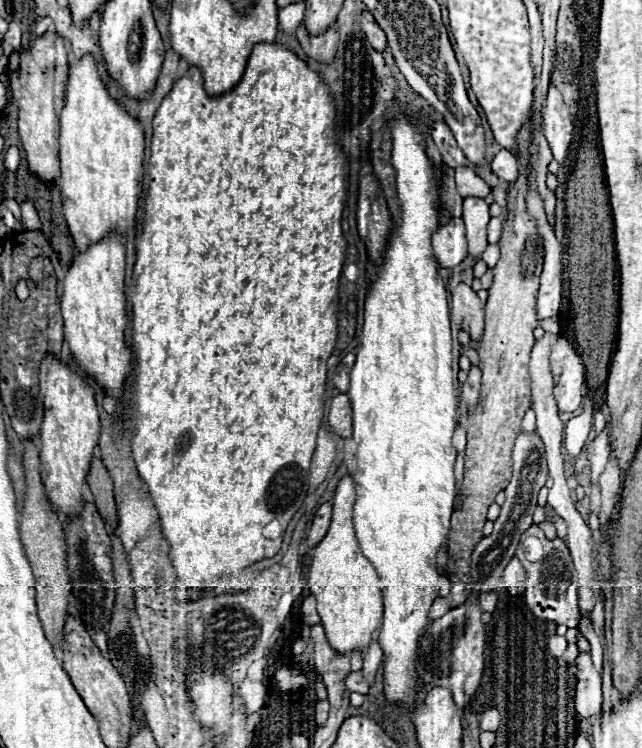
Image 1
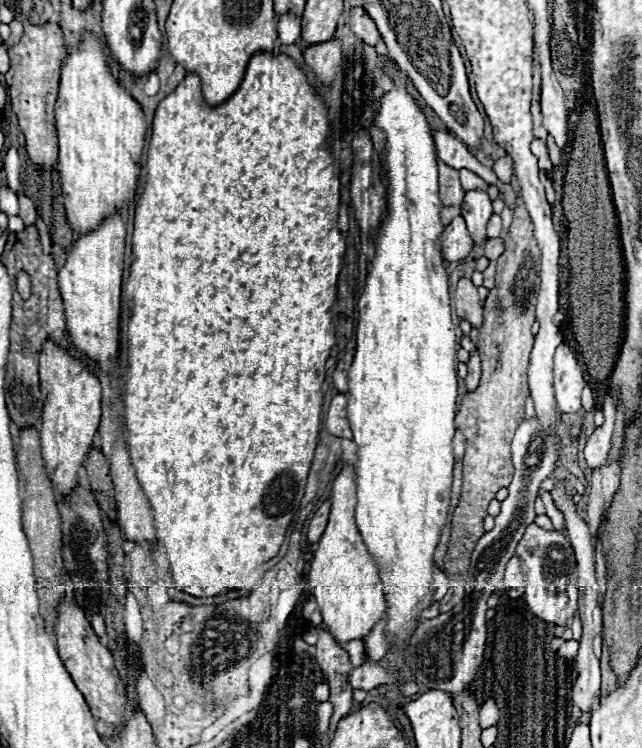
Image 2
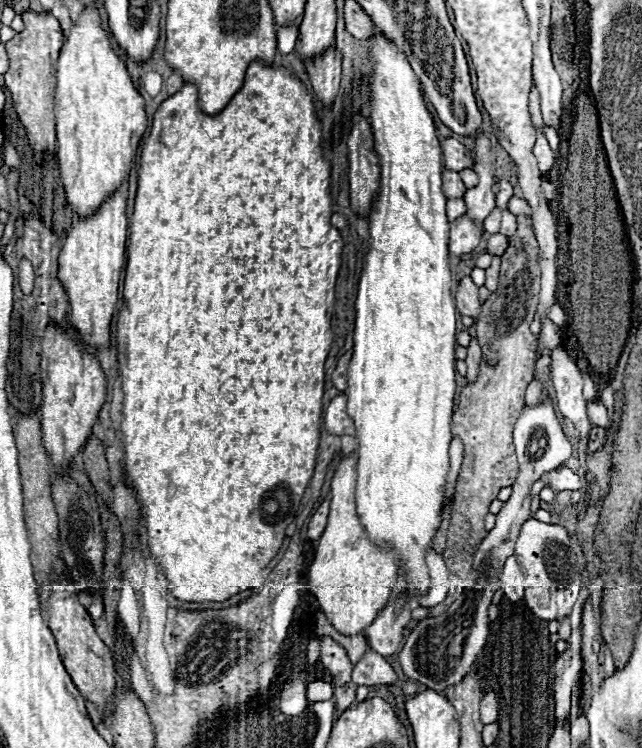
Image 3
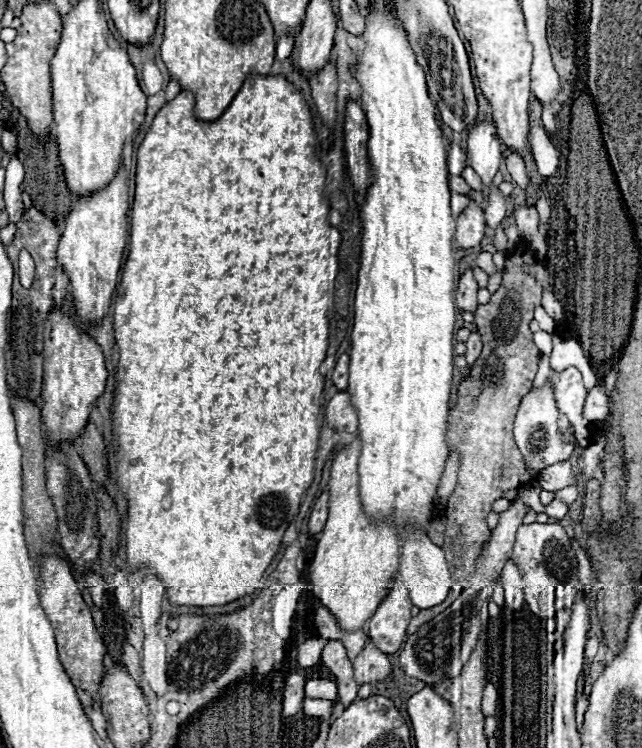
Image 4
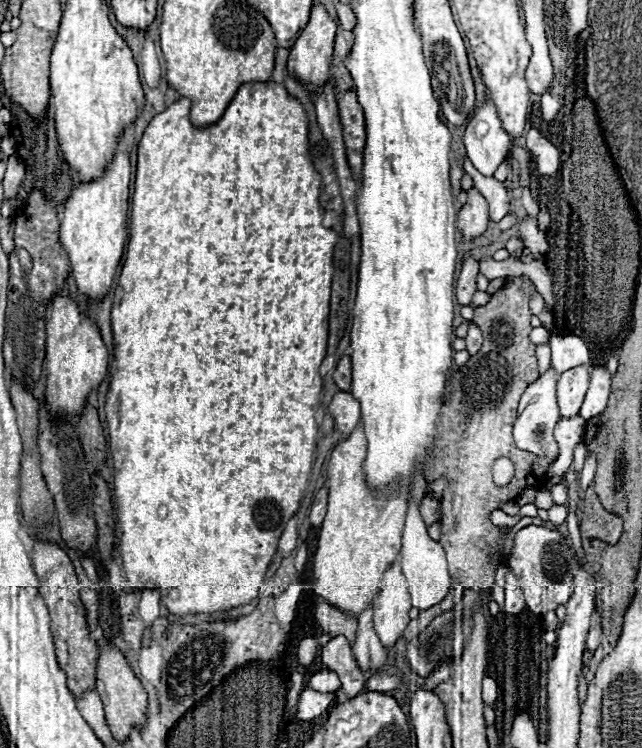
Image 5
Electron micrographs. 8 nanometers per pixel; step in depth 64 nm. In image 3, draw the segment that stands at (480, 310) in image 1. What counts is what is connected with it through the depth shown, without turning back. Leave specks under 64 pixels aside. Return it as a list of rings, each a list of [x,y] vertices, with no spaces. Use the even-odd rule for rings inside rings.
[[[470,276],[462,278],[456,288],[456,308],[462,316],[472,316],[474,320],[480,314],[480,302],[478,302],[478,286],[472,282]]]

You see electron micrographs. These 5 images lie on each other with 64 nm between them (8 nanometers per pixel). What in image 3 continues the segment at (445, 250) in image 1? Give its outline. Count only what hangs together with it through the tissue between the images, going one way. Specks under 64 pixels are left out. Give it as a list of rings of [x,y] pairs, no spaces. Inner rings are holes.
[[[468,214],[456,218],[450,226],[450,256],[460,256],[472,252],[480,242],[482,228],[478,222],[468,218]]]

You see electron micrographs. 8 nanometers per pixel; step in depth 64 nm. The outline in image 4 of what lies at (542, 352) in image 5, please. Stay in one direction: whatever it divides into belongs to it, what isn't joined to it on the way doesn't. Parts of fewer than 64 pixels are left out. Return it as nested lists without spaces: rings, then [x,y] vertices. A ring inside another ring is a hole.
[[[542,354],[540,356],[540,364],[538,364],[538,374],[536,374],[532,386],[542,386],[542,382],[546,382],[546,378],[550,378],[550,374],[552,374],[550,356],[548,354]]]

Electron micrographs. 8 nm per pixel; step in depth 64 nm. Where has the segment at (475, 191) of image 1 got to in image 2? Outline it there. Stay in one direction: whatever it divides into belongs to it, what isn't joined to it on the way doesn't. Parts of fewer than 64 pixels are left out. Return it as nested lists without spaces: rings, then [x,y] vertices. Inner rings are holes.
[[[466,168],[460,170],[460,182],[462,182],[462,188],[464,188],[464,190],[476,190],[476,188],[482,188],[482,186],[484,186],[482,178],[476,176],[474,172],[466,170]]]

